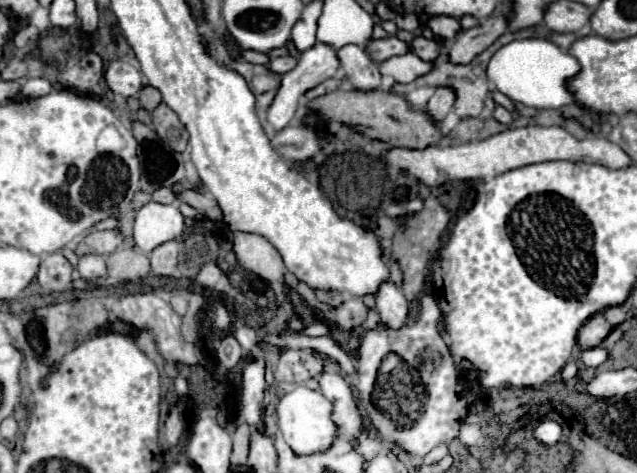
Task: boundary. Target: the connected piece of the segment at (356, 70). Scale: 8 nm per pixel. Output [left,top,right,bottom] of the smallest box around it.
[337,45,381,91]

